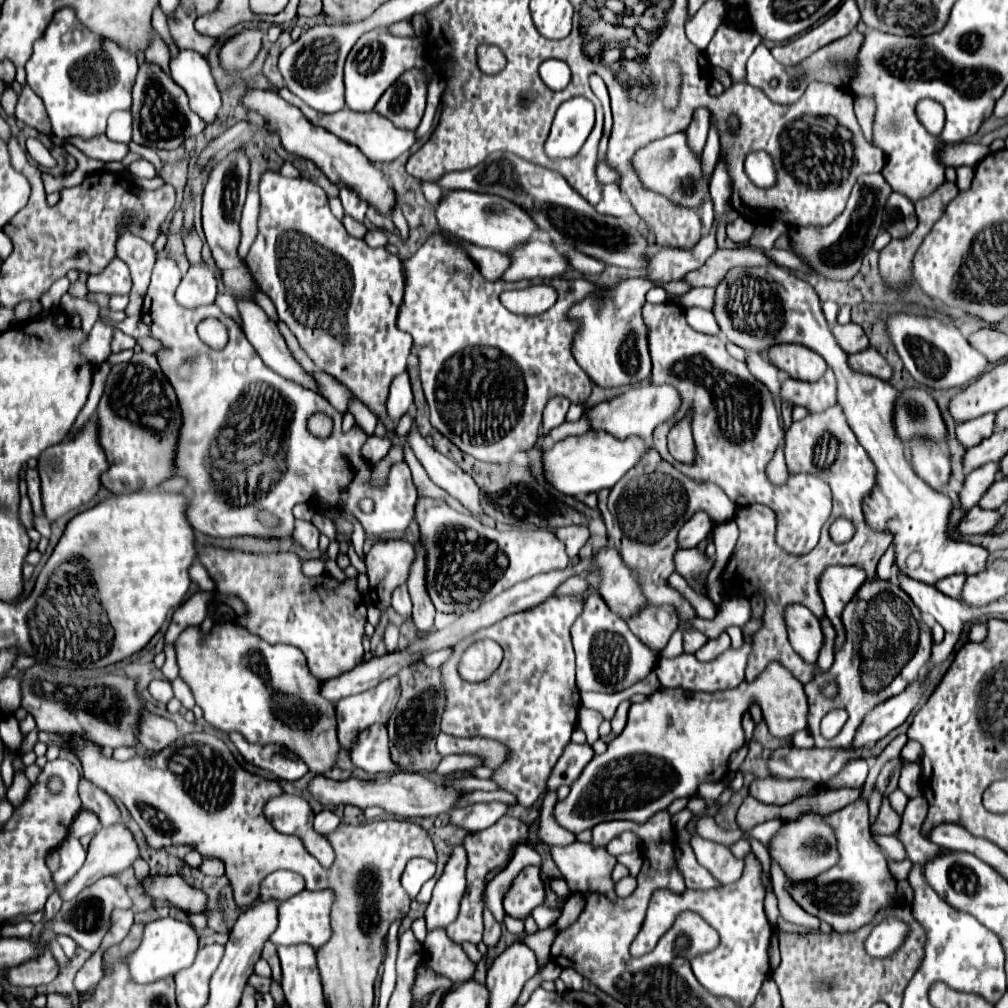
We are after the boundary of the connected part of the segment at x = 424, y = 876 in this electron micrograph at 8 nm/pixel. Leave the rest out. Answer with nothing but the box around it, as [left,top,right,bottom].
[402,858,436,900]

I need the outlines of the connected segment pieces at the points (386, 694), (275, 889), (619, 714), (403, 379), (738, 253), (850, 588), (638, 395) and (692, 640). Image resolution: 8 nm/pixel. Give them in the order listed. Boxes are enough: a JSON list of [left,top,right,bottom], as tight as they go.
[[336,676,398,750],[260,872,304,900],[612,700,630,736],[386,372,412,422],[684,250,772,286],[820,566,866,644],[586,384,682,438],[682,628,708,654]]

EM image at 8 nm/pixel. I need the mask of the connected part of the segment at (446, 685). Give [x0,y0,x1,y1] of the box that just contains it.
[440,570,602,808]

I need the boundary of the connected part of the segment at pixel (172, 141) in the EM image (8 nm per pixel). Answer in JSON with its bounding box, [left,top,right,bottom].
[132,60,206,150]

